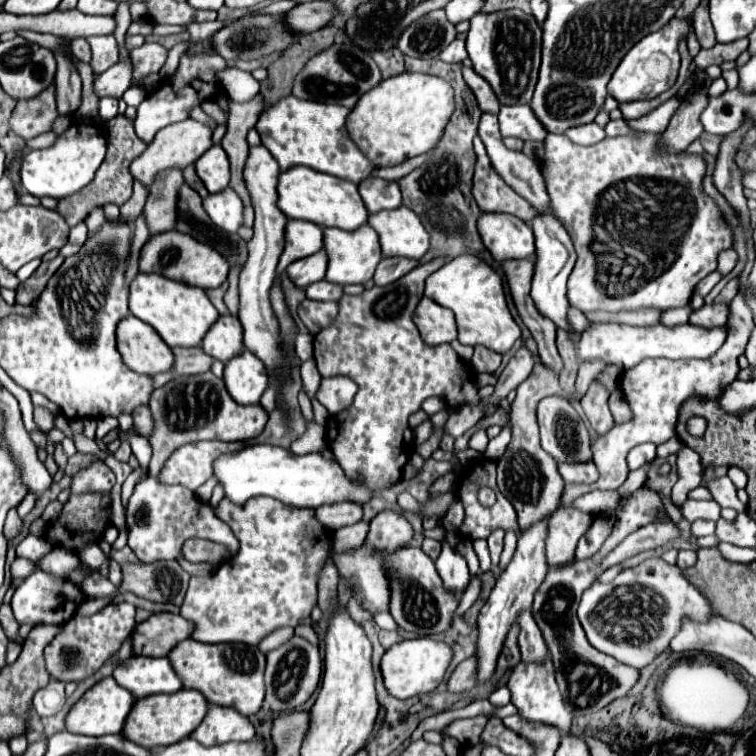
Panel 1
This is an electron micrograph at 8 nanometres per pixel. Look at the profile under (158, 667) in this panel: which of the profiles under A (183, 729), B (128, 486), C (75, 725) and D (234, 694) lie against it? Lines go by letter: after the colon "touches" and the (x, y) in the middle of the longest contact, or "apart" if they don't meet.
A: touches (160, 693)
B: apart
C: touches (124, 687)
D: touches (175, 671)

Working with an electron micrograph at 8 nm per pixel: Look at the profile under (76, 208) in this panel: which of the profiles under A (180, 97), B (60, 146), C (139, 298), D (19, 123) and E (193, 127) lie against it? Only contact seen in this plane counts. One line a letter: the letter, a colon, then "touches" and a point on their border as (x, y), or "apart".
A: touches (137, 134)
B: touches (96, 170)
C: apart
D: apart
E: touches (133, 160)

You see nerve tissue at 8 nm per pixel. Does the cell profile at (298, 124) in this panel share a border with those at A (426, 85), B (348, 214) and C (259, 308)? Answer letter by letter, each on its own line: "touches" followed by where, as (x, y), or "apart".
A: touches (355, 142)
B: touches (321, 172)
C: touches (272, 155)

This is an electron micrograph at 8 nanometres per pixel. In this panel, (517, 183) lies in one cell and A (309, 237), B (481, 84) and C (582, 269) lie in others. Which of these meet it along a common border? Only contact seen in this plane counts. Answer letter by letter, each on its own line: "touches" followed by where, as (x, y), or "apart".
A: apart
B: touches (489, 112)
C: touches (545, 186)

